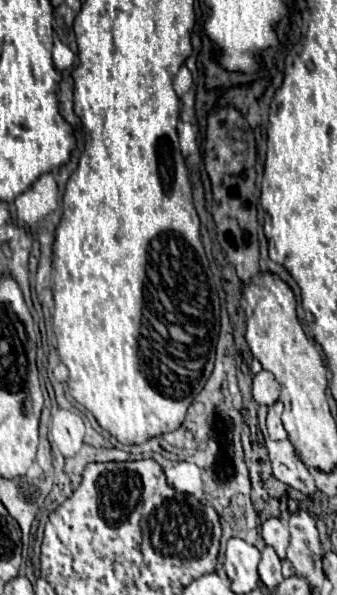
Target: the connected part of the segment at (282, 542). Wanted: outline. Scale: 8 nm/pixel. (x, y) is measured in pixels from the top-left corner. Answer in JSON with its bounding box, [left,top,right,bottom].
[261,518,289,560]

